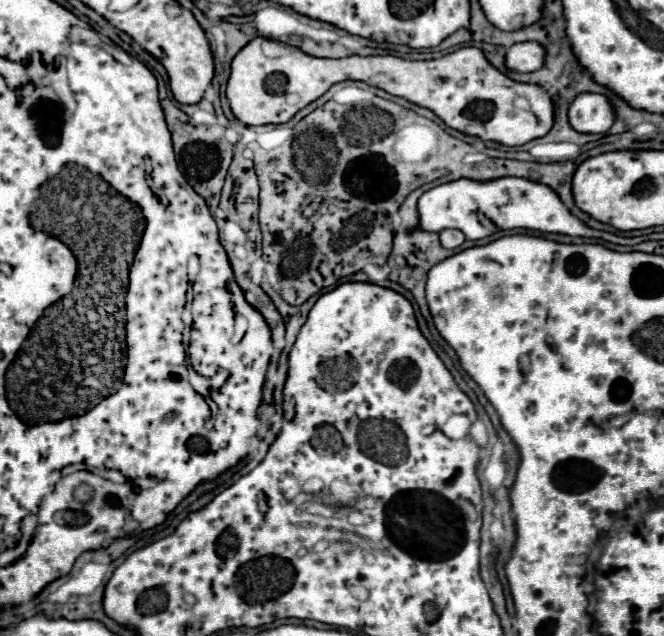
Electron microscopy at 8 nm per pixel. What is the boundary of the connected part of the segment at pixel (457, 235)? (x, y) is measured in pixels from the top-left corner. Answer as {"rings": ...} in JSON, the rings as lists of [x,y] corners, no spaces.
{"rings":[[[442,230],[440,232],[440,244],[444,248],[458,248],[464,242],[464,234],[460,230]]]}

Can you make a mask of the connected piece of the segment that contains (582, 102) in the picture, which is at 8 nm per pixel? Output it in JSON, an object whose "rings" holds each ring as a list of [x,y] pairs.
{"rings":[[[584,92],[570,106],[570,124],[578,132],[600,134],[608,132],[616,120],[616,110],[604,94]]]}

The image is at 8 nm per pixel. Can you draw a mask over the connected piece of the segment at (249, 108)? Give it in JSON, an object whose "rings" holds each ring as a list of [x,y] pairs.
{"rings":[[[254,38],[232,60],[226,96],[234,116],[244,124],[284,124],[298,110],[320,98],[332,84],[344,80],[362,80],[382,88],[388,94],[432,110],[454,130],[504,146],[520,146],[542,138],[554,126],[554,102],[550,94],[538,84],[514,82],[494,68],[476,46],[424,62],[398,56],[348,56],[330,60],[310,56],[296,46]]]}

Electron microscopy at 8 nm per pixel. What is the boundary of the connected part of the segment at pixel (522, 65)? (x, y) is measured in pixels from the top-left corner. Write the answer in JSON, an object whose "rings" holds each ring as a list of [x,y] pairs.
{"rings":[[[520,42],[506,52],[506,66],[516,72],[534,72],[542,68],[544,60],[546,50],[538,42]]]}

